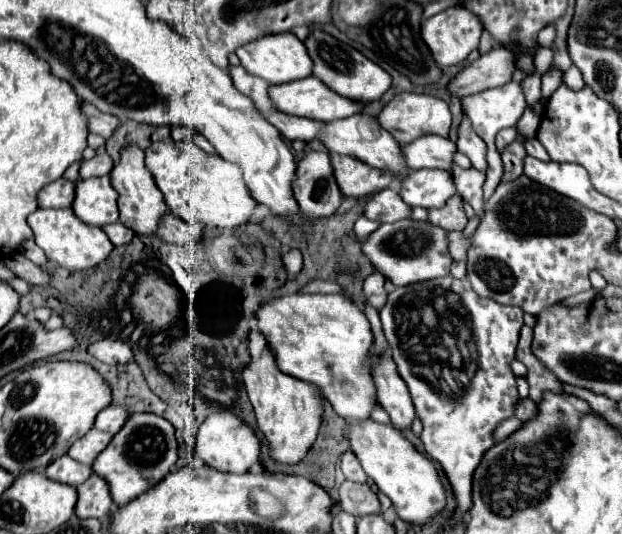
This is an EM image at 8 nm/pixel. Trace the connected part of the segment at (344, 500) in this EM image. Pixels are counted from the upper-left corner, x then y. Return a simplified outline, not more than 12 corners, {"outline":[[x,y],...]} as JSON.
{"outline":[[345,480],[339,502],[355,518],[379,512],[367,484]]}

